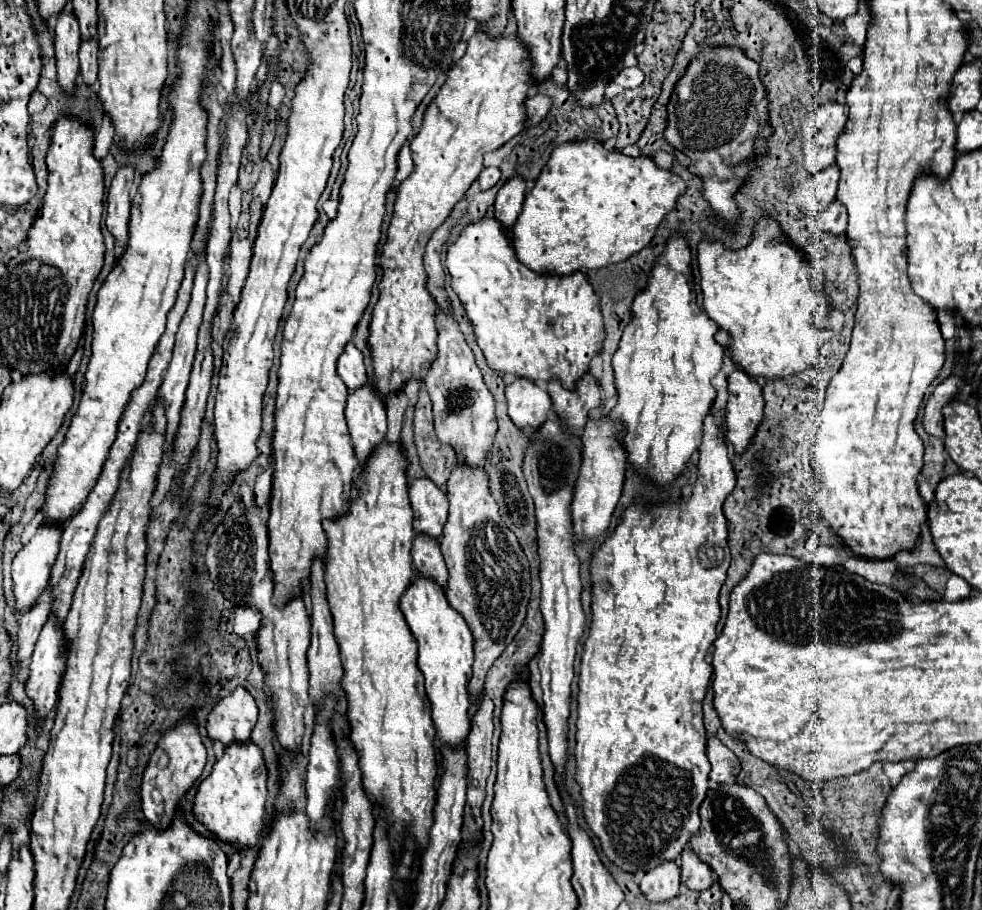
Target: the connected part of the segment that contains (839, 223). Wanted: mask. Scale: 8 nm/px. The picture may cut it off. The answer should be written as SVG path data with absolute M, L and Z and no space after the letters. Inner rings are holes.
M834 200L834 204L830 204L830 208L818 216L816 230L832 236L842 236L846 232L846 208Z

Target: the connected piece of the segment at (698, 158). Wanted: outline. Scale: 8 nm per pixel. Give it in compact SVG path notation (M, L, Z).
M712 46L712 48L700 50L698 56L696 56L694 60L690 60L690 64L688 64L684 76L676 82L674 92L672 92L672 96L670 96L670 102L668 102L666 110L668 110L668 122L666 122L666 130L664 130L664 140L666 140L674 150L678 150L678 152L682 152L684 156L690 158L688 170L690 170L692 174L696 174L696 176L702 180L702 196L704 196L704 200L710 204L714 216L722 218L722 220L726 222L726 226L734 228L734 224L738 224L738 218L740 218L740 208L738 208L738 204L736 204L736 200L734 200L734 194L736 194L736 192L740 190L740 186L748 180L750 168L754 168L754 164L766 154L766 140L768 140L768 138L772 136L772 132L774 132L774 130L770 128L770 122L768 122L770 102L766 100L766 86L762 84L758 62L754 62L752 58L748 58L746 52L744 52L742 48L738 48L738 46Z

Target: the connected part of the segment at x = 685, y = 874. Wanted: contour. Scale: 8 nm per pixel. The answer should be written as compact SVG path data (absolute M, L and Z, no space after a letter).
M686 848L686 852L682 852L682 884L694 892L702 892L708 890L714 880L712 880L712 872L710 868L706 868L706 864L702 864L698 860L698 856L694 856L694 852L690 852L690 848Z

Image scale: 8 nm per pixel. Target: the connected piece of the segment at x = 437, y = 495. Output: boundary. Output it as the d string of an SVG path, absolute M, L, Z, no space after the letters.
M418 478L410 484L408 496L414 512L414 532L438 540L442 536L448 516L446 494L438 490L438 486L432 480Z

